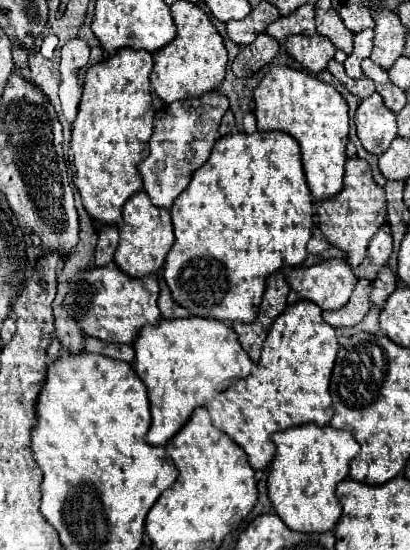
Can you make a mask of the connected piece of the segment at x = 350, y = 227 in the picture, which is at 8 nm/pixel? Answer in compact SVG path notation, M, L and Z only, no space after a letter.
M348 158L346 160L346 174L344 174L344 188L326 200L316 200L316 214L320 218L318 226L326 240L344 250L348 254L348 262L356 268L362 258L366 256L366 246L374 232L386 222L386 198L382 186L378 186L372 178L372 170L366 160L362 158Z

